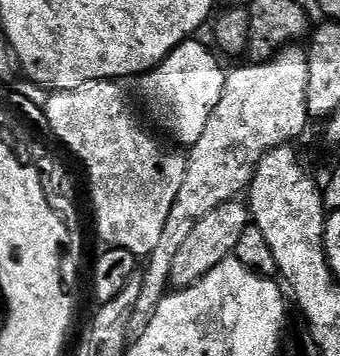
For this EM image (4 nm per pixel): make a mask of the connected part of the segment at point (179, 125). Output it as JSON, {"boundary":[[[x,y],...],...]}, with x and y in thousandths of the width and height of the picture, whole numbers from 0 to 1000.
{"boundary":[[[556,112],[521,129],[444,211],[447,309],[462,337],[488,362],[506,365],[509,382],[541,416],[562,416],[582,393],[594,393],[594,371],[606,371],[606,337],[618,337],[629,303],[641,303],[641,281],[653,281],[665,216],[662,188],[647,188],[650,166],[576,115]]]}

